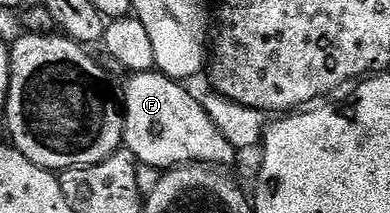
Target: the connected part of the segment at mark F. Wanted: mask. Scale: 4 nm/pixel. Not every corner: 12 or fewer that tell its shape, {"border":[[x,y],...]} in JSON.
{"border":[[182,82],[122,88],[123,141],[144,168],[237,152]]}

